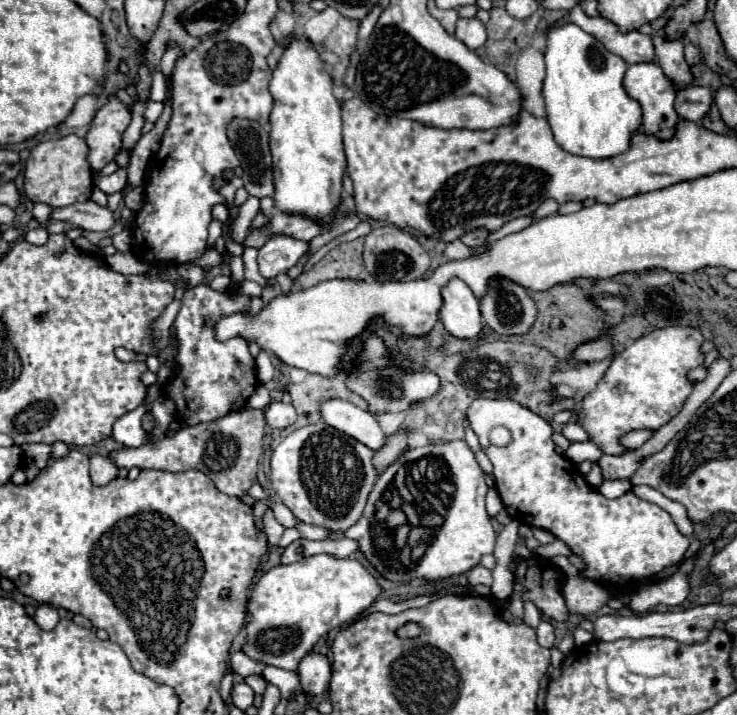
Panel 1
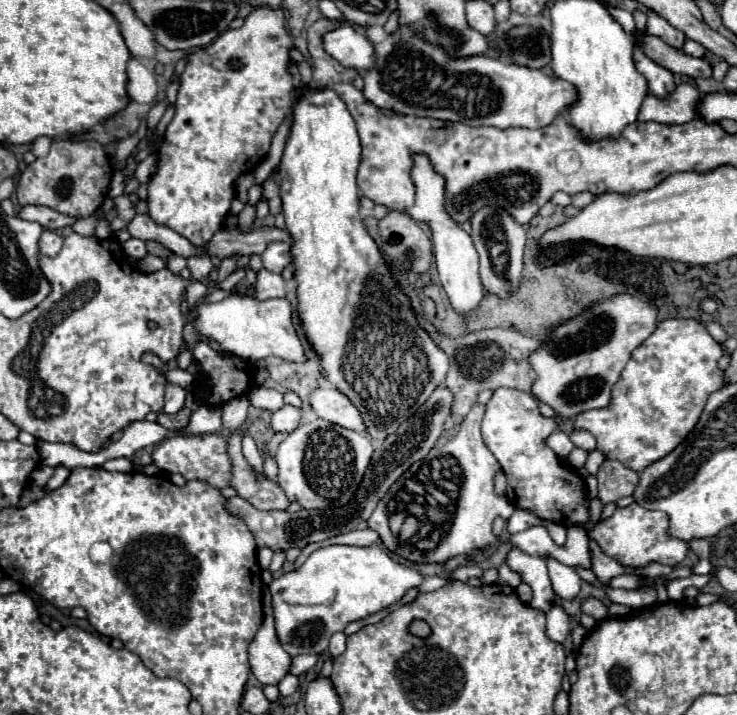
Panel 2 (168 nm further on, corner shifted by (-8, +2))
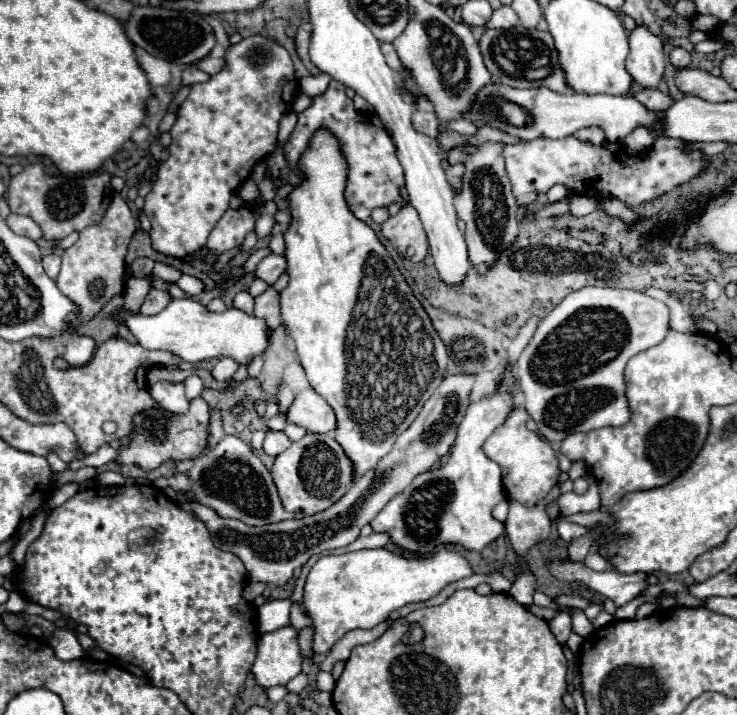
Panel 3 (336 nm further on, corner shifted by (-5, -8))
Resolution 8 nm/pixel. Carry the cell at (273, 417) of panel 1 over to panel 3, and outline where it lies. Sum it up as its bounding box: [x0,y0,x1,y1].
[263,430,289,456]

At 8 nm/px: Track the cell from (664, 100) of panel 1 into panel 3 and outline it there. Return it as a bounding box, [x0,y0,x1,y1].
[627,26,665,88]

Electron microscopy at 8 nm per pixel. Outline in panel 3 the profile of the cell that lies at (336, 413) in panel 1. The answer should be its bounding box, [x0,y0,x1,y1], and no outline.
[287,390,335,432]

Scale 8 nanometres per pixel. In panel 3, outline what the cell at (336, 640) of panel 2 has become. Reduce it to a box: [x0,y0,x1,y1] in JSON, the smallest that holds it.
[316,671,335,692]

